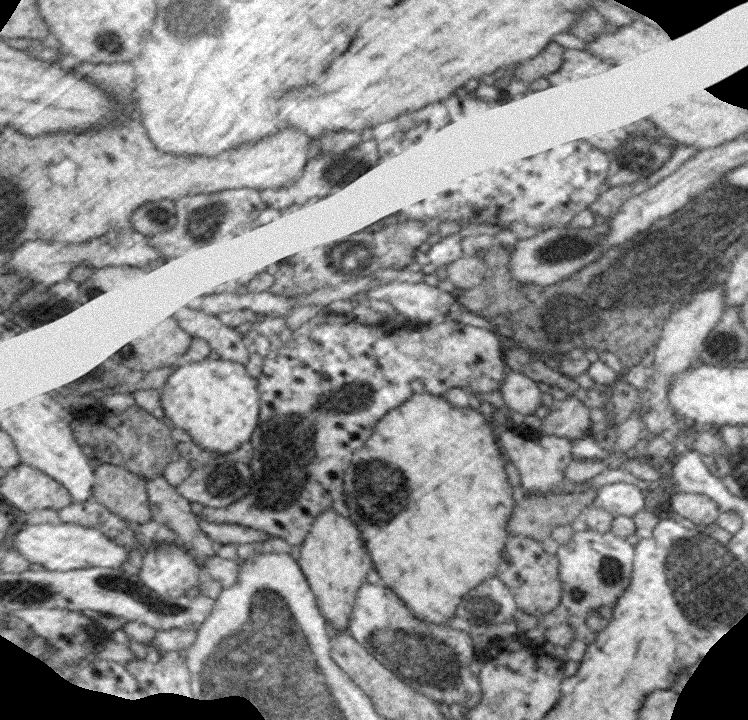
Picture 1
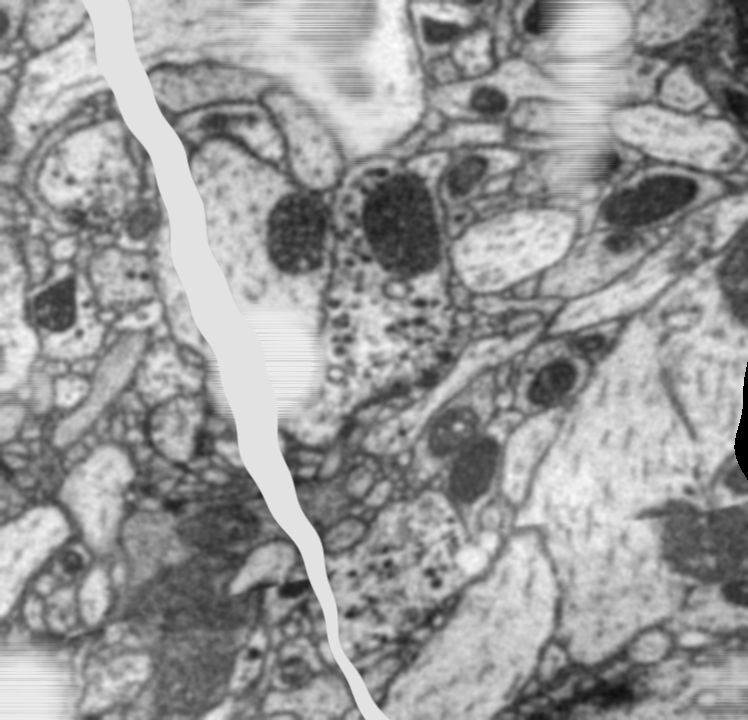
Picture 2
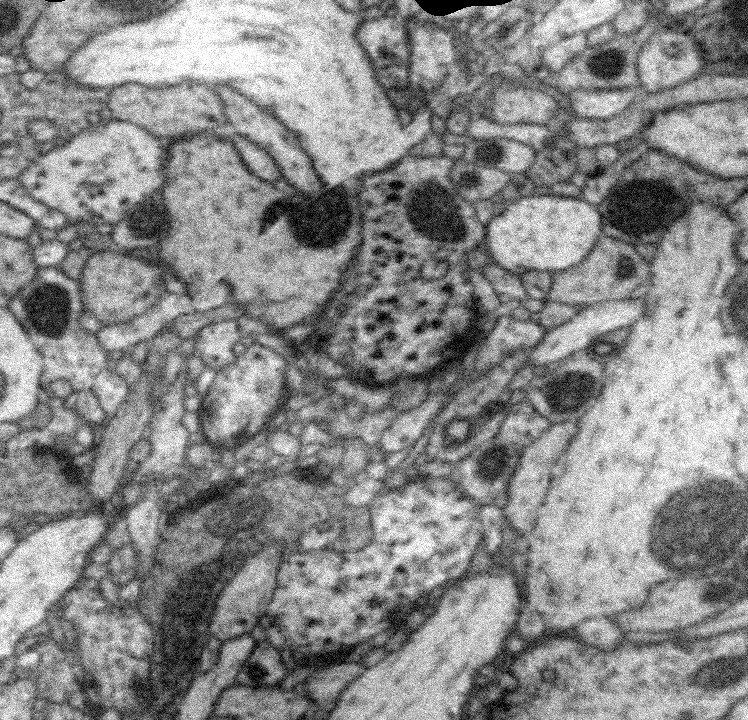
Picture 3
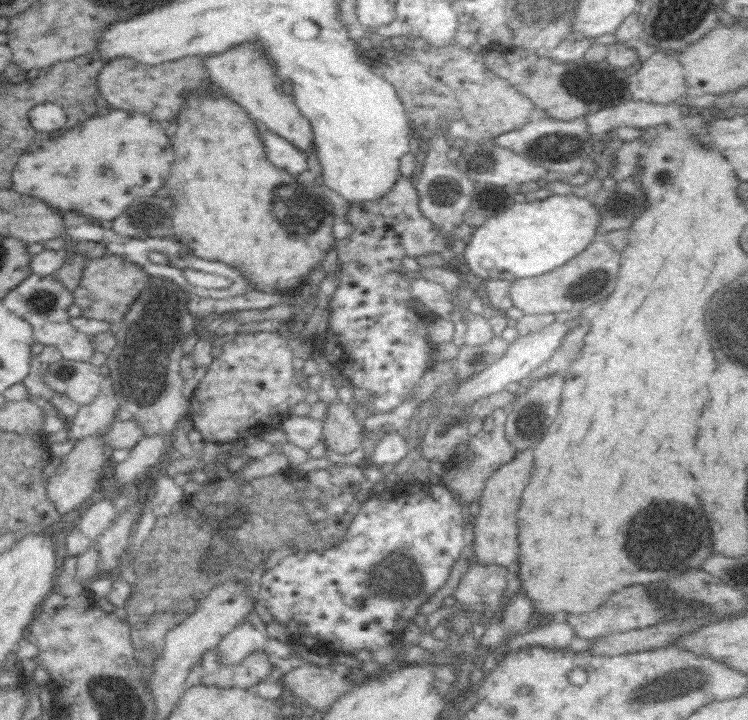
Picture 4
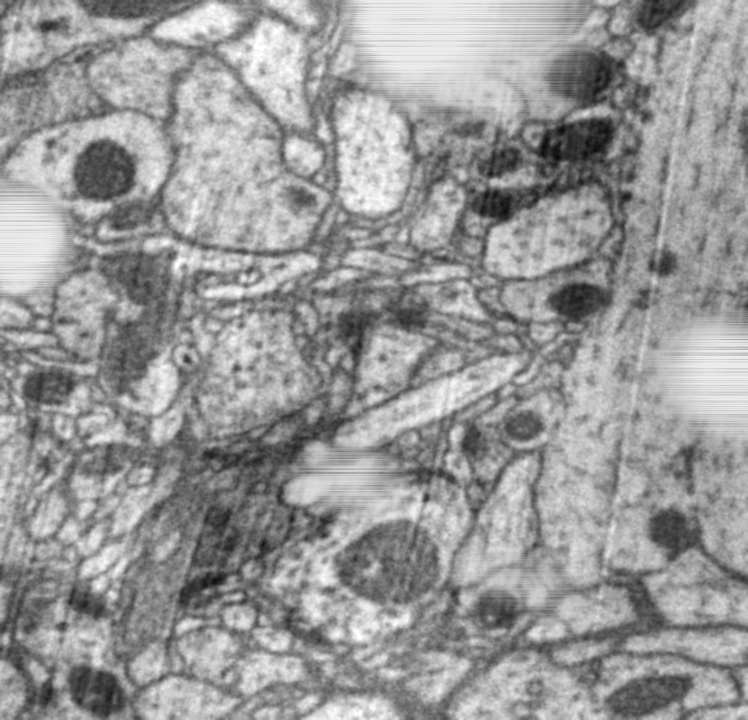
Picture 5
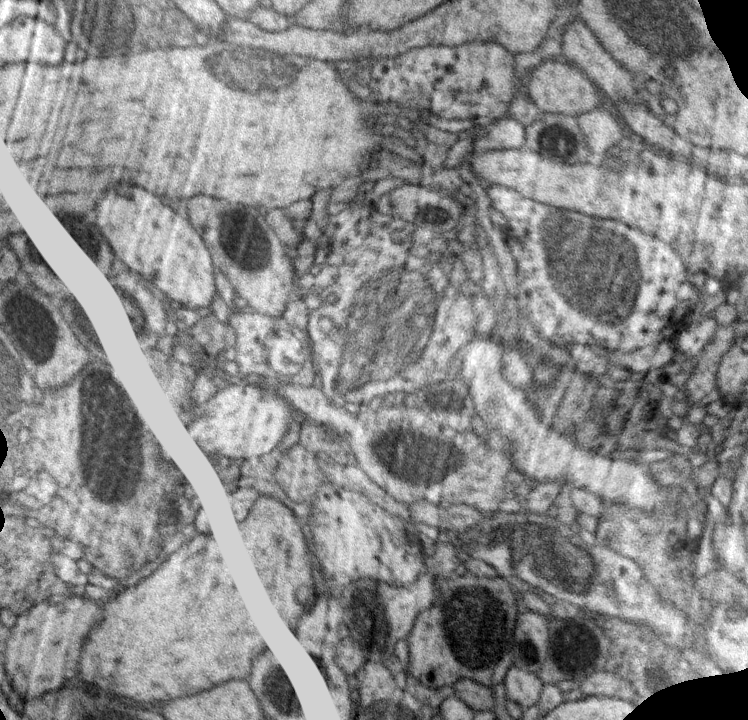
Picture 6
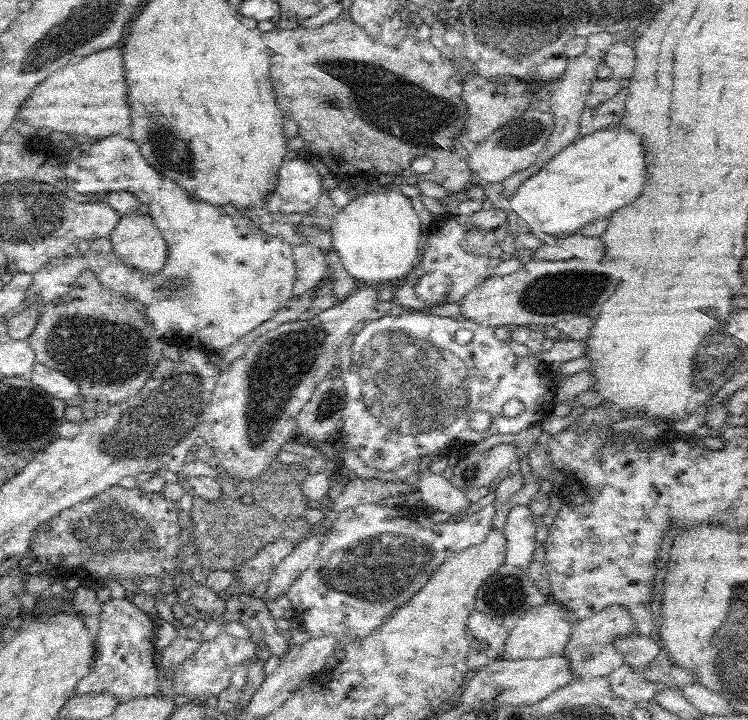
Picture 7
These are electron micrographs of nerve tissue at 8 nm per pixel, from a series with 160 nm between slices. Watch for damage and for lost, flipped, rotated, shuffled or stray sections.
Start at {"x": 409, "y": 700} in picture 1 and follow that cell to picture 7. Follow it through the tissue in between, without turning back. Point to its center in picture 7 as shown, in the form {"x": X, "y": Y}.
{"x": 90, "y": 99}

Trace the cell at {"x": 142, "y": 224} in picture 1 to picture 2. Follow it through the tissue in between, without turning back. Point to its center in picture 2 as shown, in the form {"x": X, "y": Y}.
{"x": 593, "y": 343}

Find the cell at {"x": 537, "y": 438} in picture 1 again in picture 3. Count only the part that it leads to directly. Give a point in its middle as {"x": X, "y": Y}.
{"x": 215, "y": 344}

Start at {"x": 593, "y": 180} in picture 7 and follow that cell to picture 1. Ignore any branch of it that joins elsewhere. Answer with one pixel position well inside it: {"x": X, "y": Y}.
{"x": 215, "y": 401}

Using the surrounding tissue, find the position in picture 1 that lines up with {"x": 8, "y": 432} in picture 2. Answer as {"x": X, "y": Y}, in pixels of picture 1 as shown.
{"x": 703, "y": 497}

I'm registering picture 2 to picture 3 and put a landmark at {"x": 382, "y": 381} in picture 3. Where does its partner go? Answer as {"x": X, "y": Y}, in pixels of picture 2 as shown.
{"x": 366, "y": 392}

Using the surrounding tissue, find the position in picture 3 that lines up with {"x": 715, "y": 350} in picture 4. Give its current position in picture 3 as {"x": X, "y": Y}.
{"x": 742, "y": 346}

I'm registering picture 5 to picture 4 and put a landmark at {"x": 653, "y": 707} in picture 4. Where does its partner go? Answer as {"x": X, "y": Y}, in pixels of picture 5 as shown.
{"x": 671, "y": 702}

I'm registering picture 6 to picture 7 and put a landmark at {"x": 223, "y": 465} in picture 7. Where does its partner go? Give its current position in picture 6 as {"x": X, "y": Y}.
{"x": 521, "y": 472}

